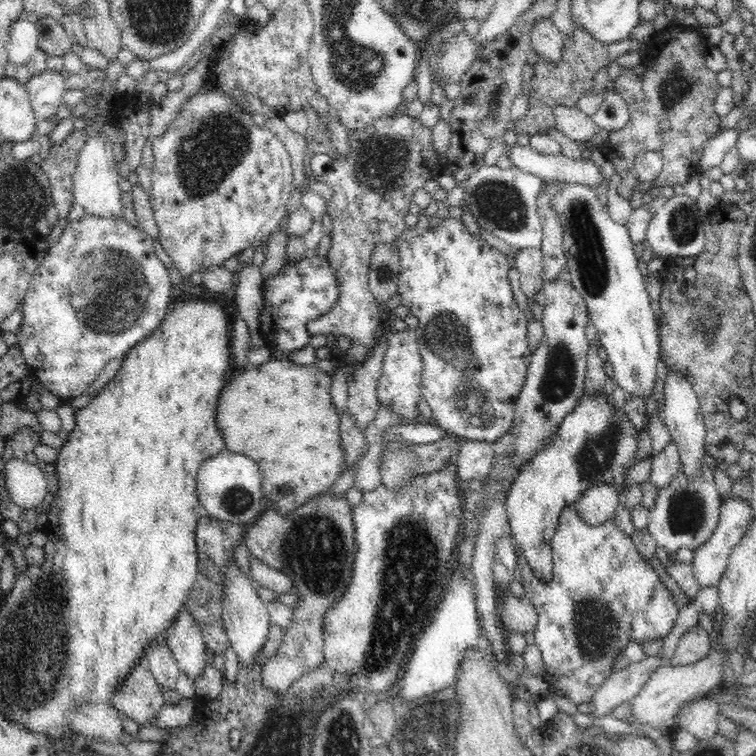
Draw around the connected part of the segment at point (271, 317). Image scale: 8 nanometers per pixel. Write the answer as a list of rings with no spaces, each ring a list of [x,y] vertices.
[[[310,252],[310,256],[304,256],[289,261],[286,260],[283,268],[278,272],[277,276],[264,278],[264,286],[262,286],[262,310],[258,314],[262,339],[265,341],[264,346],[274,345],[282,357],[286,357],[295,350],[300,350],[308,345],[311,335],[308,333],[307,326],[312,320],[318,320],[319,316],[325,315],[338,298],[338,281],[336,273],[330,267],[328,258],[318,256],[314,252]]]

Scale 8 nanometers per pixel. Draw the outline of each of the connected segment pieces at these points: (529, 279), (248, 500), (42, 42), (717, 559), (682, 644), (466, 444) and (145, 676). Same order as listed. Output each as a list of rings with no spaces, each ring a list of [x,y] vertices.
[[[526,248],[517,252],[513,262],[520,273],[520,286],[530,300],[543,289],[543,253],[540,249]]]
[[[218,452],[202,462],[197,473],[197,495],[203,506],[205,516],[245,527],[253,523],[268,507],[267,500],[260,486],[260,468],[248,456],[240,456],[234,452]]]
[[[42,17],[36,22],[39,30],[39,52],[44,51],[49,56],[60,56],[64,57],[68,54],[70,48],[72,48],[74,41],[72,41],[66,33],[64,27],[60,25],[60,22],[52,17]]]
[[[736,497],[726,498],[719,508],[719,521],[710,538],[698,548],[693,550],[692,570],[701,588],[704,586],[717,586],[726,570],[729,556],[734,547],[742,540],[747,532],[750,521],[754,518],[752,507],[747,500]]]
[[[699,624],[694,625],[678,640],[678,646],[668,664],[671,666],[689,666],[706,658],[711,651],[710,637]]]
[[[463,440],[453,458],[458,467],[458,480],[485,480],[494,464],[493,454],[494,447],[488,442]]]
[[[140,660],[133,667],[126,681],[115,691],[112,706],[141,728],[153,724],[165,703],[160,686],[150,673],[146,661]]]

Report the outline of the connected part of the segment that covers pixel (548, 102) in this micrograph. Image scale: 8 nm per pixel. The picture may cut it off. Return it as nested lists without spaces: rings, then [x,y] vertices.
[[[574,24],[571,37],[563,36],[563,48],[558,62],[550,62],[539,58],[534,64],[534,75],[529,83],[530,92],[527,112],[515,123],[511,122],[511,128],[516,134],[524,132],[530,136],[534,136],[534,134],[546,135],[548,130],[556,126],[553,108],[558,105],[576,107],[579,98],[583,94],[594,90],[594,74],[598,70],[608,68],[606,47],[589,32],[586,32],[584,28]]]

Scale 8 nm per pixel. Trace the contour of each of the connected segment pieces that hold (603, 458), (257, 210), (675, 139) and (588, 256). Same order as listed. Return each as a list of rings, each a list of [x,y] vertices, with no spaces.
[[[601,390],[594,398],[584,392],[574,410],[560,422],[558,432],[550,436],[544,442],[544,446],[515,474],[515,479],[507,493],[507,517],[511,540],[519,550],[523,550],[521,552],[523,558],[531,566],[531,571],[536,578],[541,581],[550,581],[553,576],[551,542],[562,510],[594,485],[608,485],[622,491],[626,487],[625,477],[628,476],[628,470],[638,464],[636,436],[642,435],[644,435],[643,431],[636,430],[623,409],[614,408]]]
[[[211,86],[200,88],[187,101],[184,101],[179,116],[167,126],[161,137],[153,140],[153,171],[150,174],[152,182],[150,202],[154,219],[160,230],[160,242],[170,259],[174,261],[176,268],[180,271],[184,279],[188,279],[191,274],[214,268],[214,266],[224,265],[224,261],[255,245],[260,240],[265,240],[271,233],[274,233],[280,222],[283,221],[284,213],[287,212],[287,204],[292,194],[292,190],[297,183],[293,174],[293,164],[291,163],[286,147],[270,132],[264,122],[255,117],[250,111],[243,110],[237,106],[237,102],[224,94],[221,90],[215,90]]]
[[[668,28],[662,32],[655,32],[648,40],[646,57],[647,69],[644,75],[638,77],[629,69],[621,69],[621,73],[615,81],[615,91],[626,101],[629,110],[629,121],[620,130],[614,130],[607,135],[601,136],[597,142],[600,152],[606,160],[614,164],[614,170],[618,173],[618,195],[629,199],[634,192],[642,189],[643,193],[649,193],[656,184],[646,184],[638,178],[635,172],[635,158],[643,152],[662,153],[663,172],[660,183],[662,186],[674,187],[686,184],[689,177],[699,172],[699,163],[703,146],[709,138],[718,134],[720,130],[720,117],[714,112],[714,100],[720,92],[722,85],[716,79],[716,73],[708,69],[704,64],[704,55],[710,45],[702,34],[696,34],[692,30],[678,30]]]
[[[564,184],[561,186],[561,190],[557,193],[557,196],[553,199],[553,208],[556,213],[559,214],[562,225],[564,226],[564,249],[566,252],[567,268],[571,273],[571,283],[573,287],[583,296],[585,303],[587,304],[587,309],[589,312],[589,318],[591,322],[597,329],[598,336],[600,337],[601,346],[604,346],[607,352],[607,360],[609,360],[613,366],[614,373],[613,377],[616,380],[616,384],[624,391],[628,392],[634,398],[642,398],[646,400],[652,396],[654,392],[654,384],[656,384],[656,364],[658,364],[659,352],[660,352],[660,334],[658,331],[658,320],[656,314],[652,311],[650,307],[650,297],[646,291],[646,286],[644,285],[644,275],[639,272],[638,262],[639,259],[634,254],[635,245],[630,241],[630,235],[628,235],[628,229],[626,225],[617,224],[610,218],[608,214],[608,206],[600,201],[600,197],[596,194],[594,188],[590,188],[585,185],[576,184]]]

